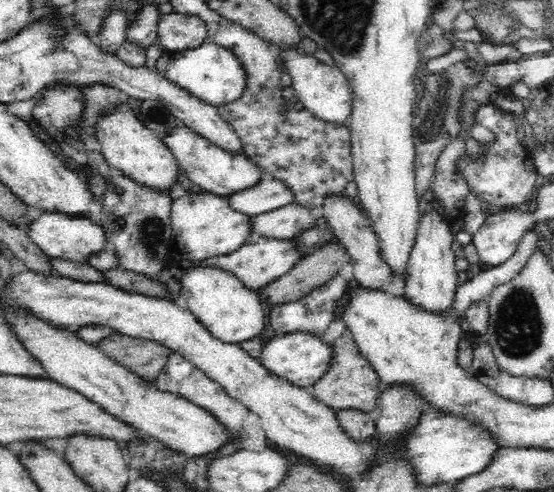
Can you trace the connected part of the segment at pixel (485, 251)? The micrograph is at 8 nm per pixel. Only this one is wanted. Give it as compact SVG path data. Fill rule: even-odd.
M504 209L488 215L481 226L473 235L473 243L483 268L494 268L504 265L514 255L526 232L535 225L520 210Z

